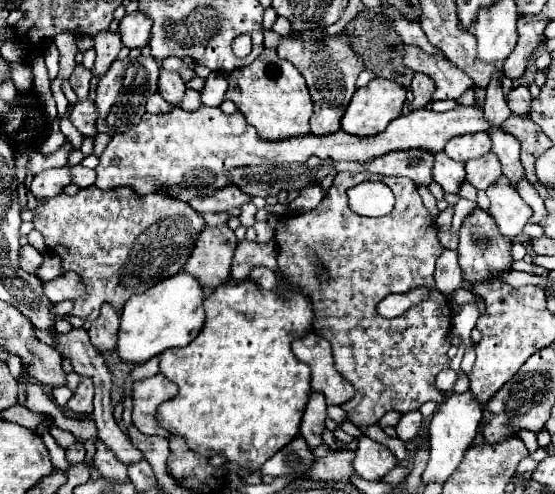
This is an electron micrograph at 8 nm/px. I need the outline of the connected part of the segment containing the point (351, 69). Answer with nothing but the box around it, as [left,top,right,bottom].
[278,31,364,135]

